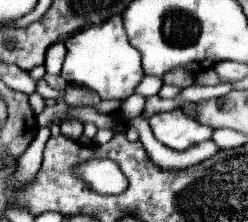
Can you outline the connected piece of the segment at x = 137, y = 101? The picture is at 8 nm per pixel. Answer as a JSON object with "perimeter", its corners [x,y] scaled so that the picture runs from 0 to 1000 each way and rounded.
{"perimeter":[[[552,423],[520,432],[520,441],[496,459],[496,477],[488,477],[488,514],[496,514],[496,532],[536,541],[552,514],[577,505],[577,468],[585,468],[585,441],[577,441],[577,432],[552,432]]]}

